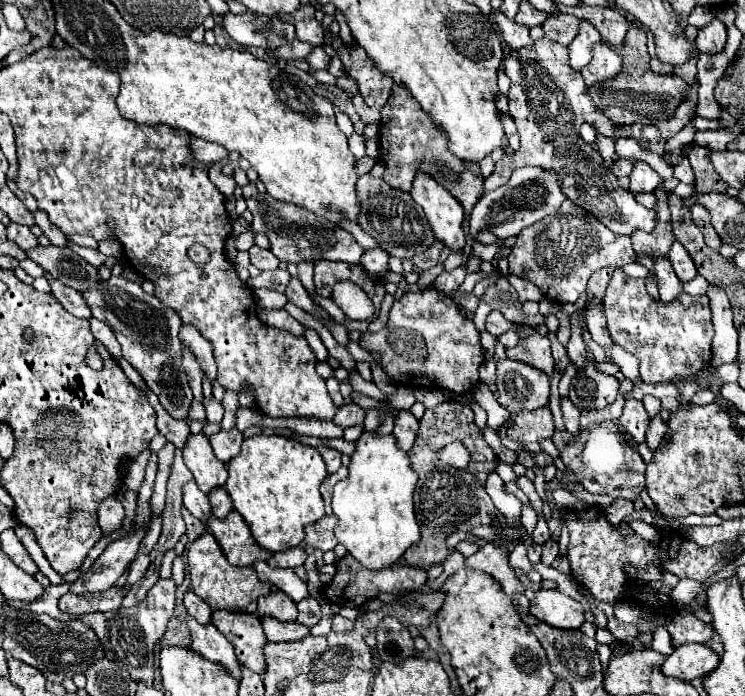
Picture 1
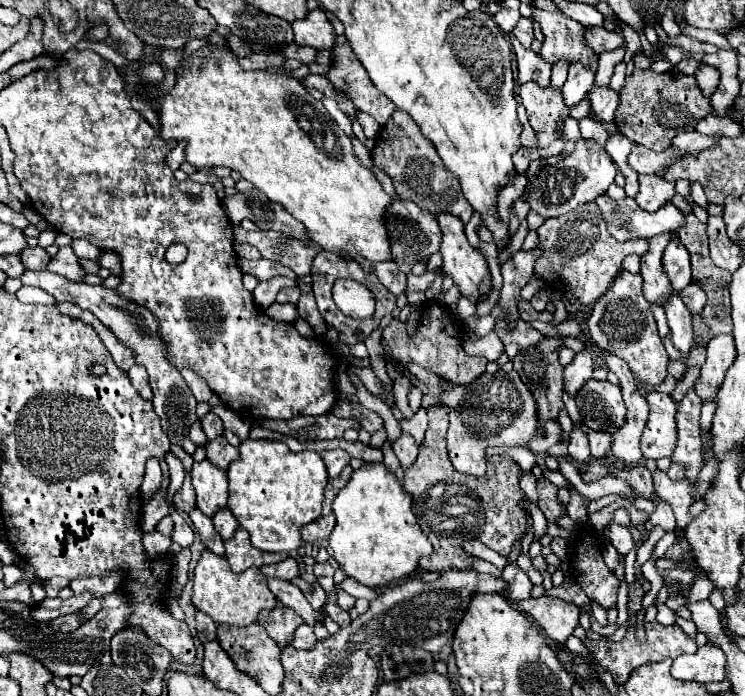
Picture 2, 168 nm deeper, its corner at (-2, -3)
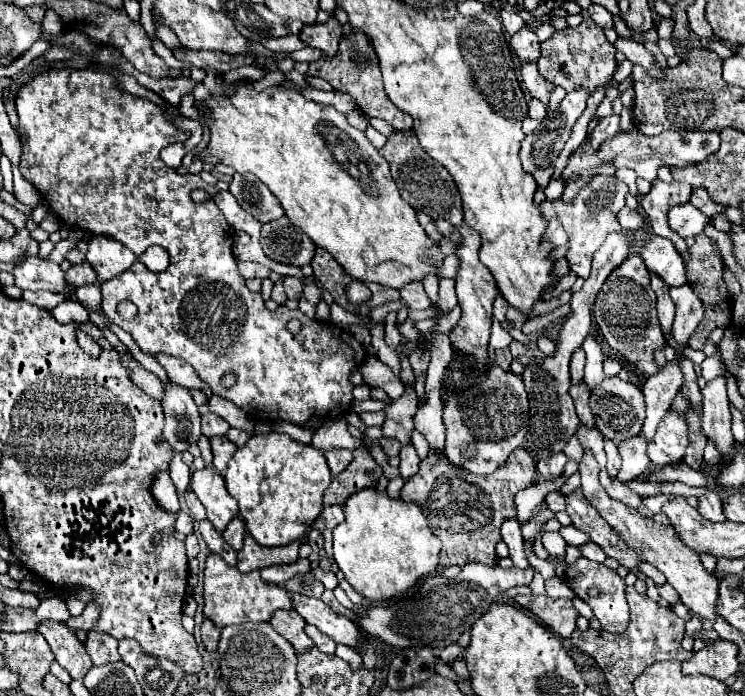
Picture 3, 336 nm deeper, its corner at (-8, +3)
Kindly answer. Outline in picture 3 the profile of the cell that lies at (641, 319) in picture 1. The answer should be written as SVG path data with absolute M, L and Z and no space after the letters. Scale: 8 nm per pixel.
M636 253L624 259L604 281L594 301L594 317L604 339L614 351L634 363L648 377L658 371L658 365L654 363L654 351L662 349L666 341L656 317L656 295L650 289L650 273Z

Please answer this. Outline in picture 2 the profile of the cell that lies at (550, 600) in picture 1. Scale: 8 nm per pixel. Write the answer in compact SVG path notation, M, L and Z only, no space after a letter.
M546 595L538 599L530 597L528 601L520 601L518 609L528 613L546 631L546 635L558 643L566 643L566 639L578 627L580 609L562 599L552 599Z

